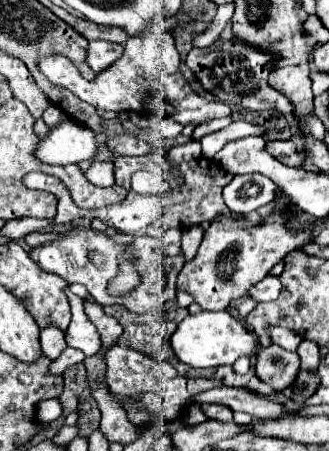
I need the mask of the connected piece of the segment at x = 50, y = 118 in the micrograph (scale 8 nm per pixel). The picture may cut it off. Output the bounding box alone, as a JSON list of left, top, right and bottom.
[42,105,66,127]

